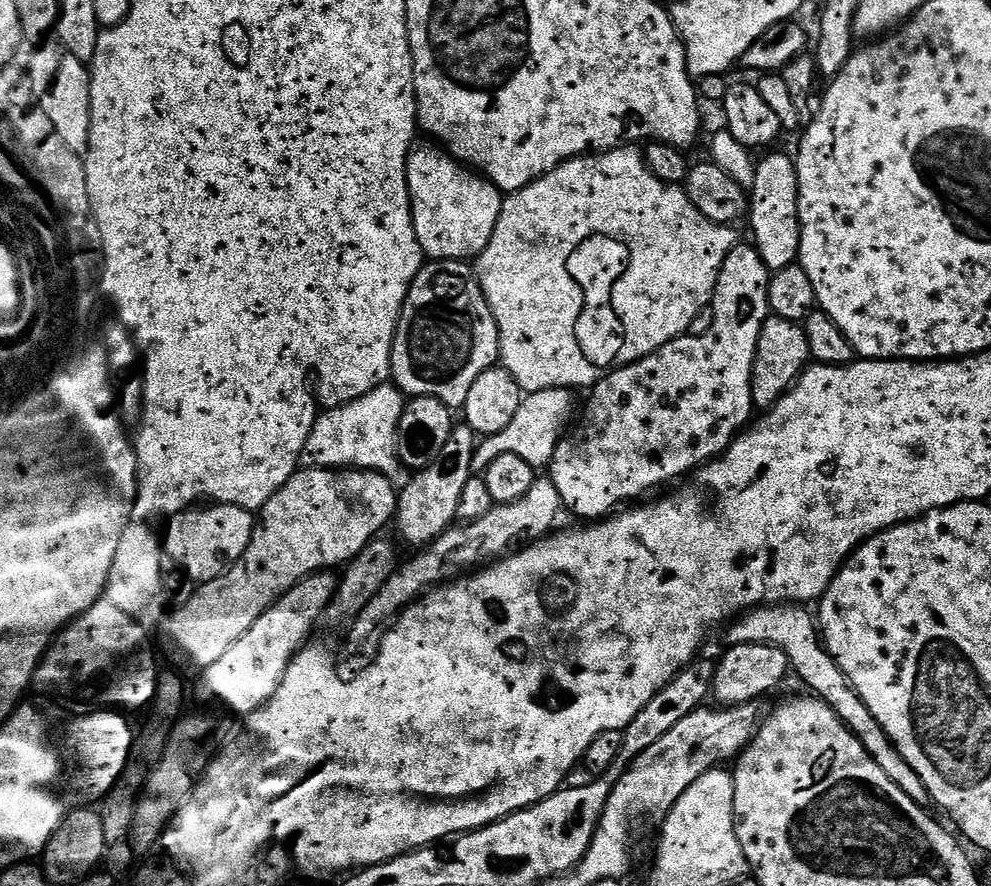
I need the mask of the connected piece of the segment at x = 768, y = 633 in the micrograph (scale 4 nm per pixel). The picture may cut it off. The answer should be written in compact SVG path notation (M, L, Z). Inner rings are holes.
M769 604L751 609L747 614L741 615L727 629L729 645L733 644L772 644L786 654L791 671L800 675L807 691L817 700L826 701L838 714L840 721L849 728L862 742L862 746L886 770L890 782L894 782L913 802L924 806L929 803L930 797L922 778L914 774L914 770L902 758L902 754L892 745L892 739L882 730L878 718L870 714L870 706L862 702L862 698L854 690L850 678L838 666L838 662L828 653L824 646L822 633L818 627L815 615L808 613L807 607L794 604Z

